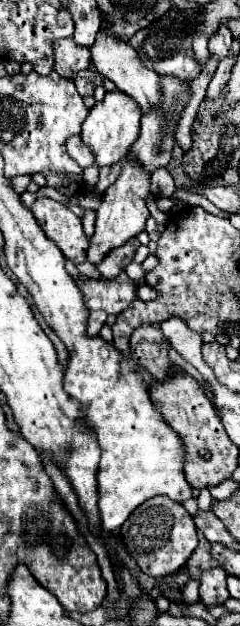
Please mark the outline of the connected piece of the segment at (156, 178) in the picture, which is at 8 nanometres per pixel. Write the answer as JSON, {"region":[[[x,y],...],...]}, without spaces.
{"region":[[[158,168],[151,174],[150,189],[157,198],[171,197],[177,190],[174,179],[166,168]]]}

